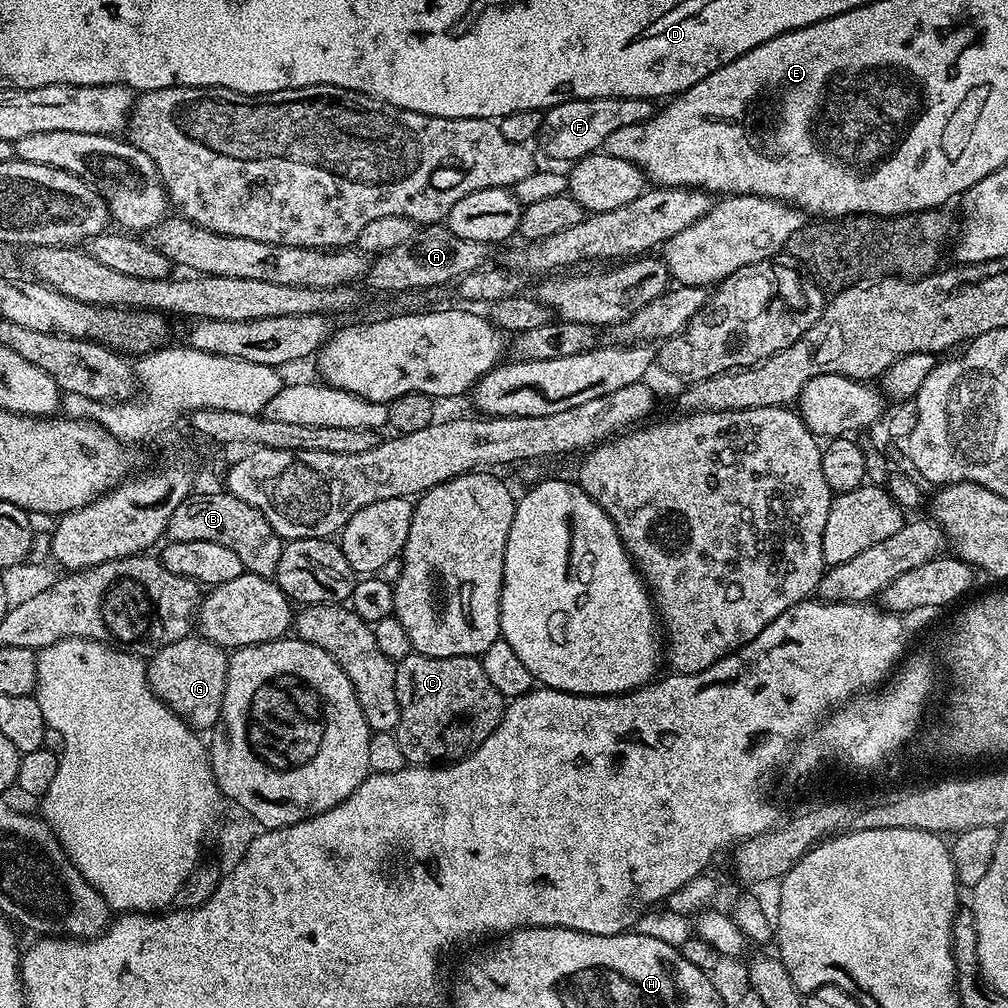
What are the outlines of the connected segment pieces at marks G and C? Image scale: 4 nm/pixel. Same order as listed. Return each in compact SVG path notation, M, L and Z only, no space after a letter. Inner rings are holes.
M189 634L170 646L162 646L147 661L148 685L159 700L163 700L173 712L192 728L205 730L219 725L222 702L226 694L229 653L220 645L204 639L199 634Z
M413 651L396 664L396 693L400 707L400 721L394 737L400 743L400 752L412 766L443 766L453 760L469 756L473 748L482 746L486 738L504 718L506 697L494 690L494 682L486 678L486 670L474 656L434 658Z

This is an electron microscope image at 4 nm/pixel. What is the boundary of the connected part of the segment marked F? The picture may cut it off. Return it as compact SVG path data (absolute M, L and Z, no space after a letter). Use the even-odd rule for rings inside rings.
M586 98L585 100L567 100L558 106L547 109L543 113L544 124L540 127L539 143L544 143L544 148L556 160L575 162L592 153L599 153L614 134L614 130L622 130L622 126L634 126L649 120L654 114L653 101L642 98Z

